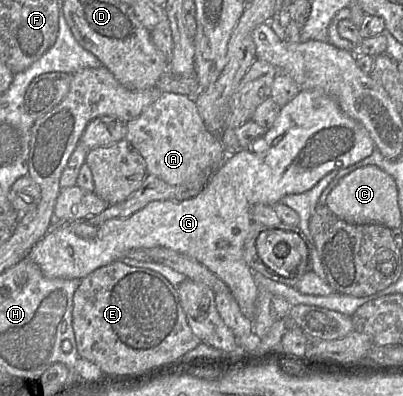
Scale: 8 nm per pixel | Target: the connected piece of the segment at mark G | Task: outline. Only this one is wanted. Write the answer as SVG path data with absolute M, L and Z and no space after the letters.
M301 90L281 108L272 127L250 148L231 153L194 197L150 202L127 218L110 219L100 224L93 239L81 238L67 226L53 226L31 248L28 257L40 267L47 278L83 279L96 269L127 257L131 250L166 247L192 257L222 279L242 312L253 318L259 288L243 255L244 242L252 223L251 207L255 204L272 206L286 195L308 191L328 173L345 169L365 159L375 148L365 127L346 115L335 99L320 90Z

